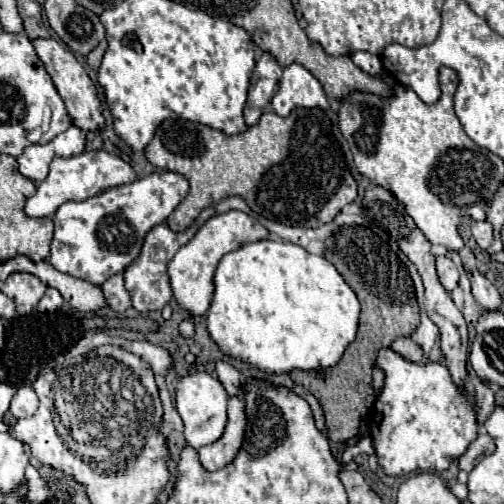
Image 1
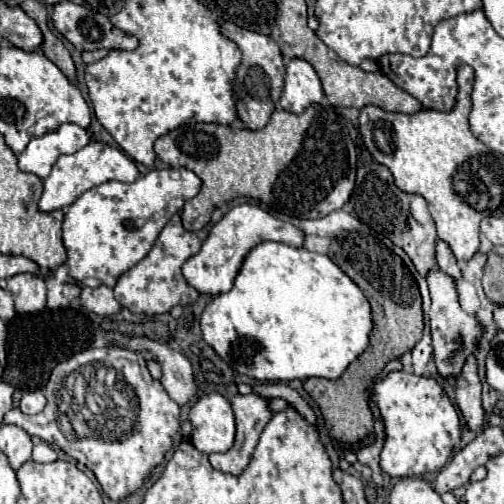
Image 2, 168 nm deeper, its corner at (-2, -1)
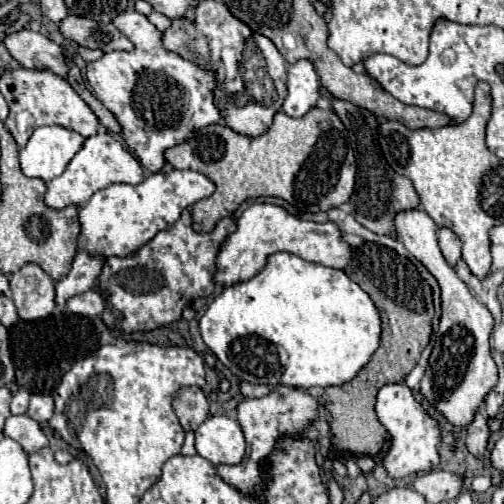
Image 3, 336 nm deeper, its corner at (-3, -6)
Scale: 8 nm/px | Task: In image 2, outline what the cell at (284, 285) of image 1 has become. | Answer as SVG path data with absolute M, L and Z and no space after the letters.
M268 241L256 245L248 253L234 287L206 305L200 317L200 327L202 339L222 361L242 375L260 381L306 381L310 377L338 379L346 367L366 351L372 331L372 313L360 287L334 265L330 257Z

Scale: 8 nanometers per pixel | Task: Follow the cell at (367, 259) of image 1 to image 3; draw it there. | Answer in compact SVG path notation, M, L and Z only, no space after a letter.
M365 242L361 248L355 248L343 272L355 280L375 302L377 310L381 312L383 330L381 348L377 348L375 358L369 360L363 370L349 384L325 388L325 402L331 414L331 442L339 450L375 456L387 438L385 426L375 414L375 394L377 388L403 380L417 364L423 348L429 344L433 320L431 288L409 258L399 256L395 250L375 242Z

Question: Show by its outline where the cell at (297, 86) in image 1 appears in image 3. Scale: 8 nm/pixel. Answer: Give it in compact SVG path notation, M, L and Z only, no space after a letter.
M299 60L297 64L289 66L289 80L287 80L287 98L283 102L283 112L291 118L305 116L319 100L319 76L311 60Z

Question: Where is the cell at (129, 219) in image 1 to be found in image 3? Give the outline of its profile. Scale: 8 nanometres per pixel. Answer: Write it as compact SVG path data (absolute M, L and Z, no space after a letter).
M193 170L155 172L137 186L111 184L103 190L97 190L89 198L89 202L79 208L79 236L83 240L83 250L91 258L101 256L103 260L111 256L131 256L141 246L145 246L157 232L173 226L173 222L187 206L193 206L195 202L211 196L213 190L213 182Z

